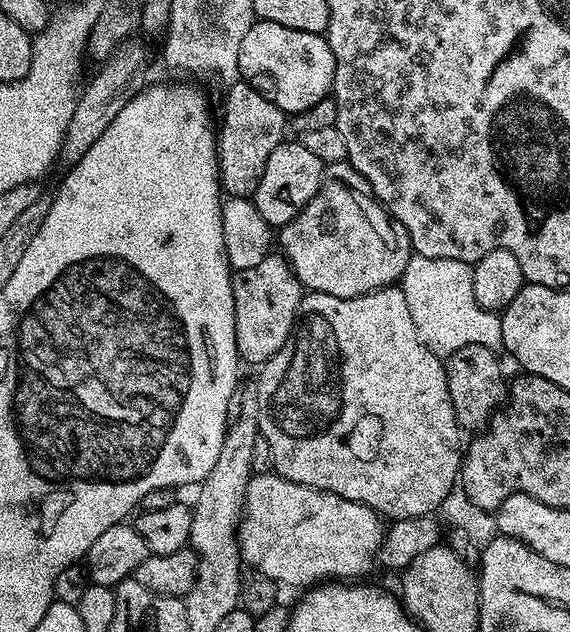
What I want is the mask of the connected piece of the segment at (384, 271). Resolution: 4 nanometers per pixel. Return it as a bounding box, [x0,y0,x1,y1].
[277,160,413,298]

